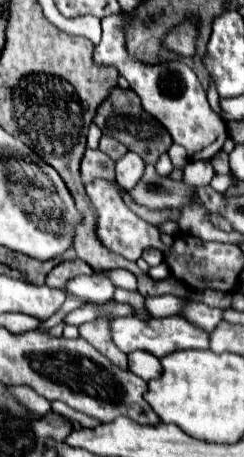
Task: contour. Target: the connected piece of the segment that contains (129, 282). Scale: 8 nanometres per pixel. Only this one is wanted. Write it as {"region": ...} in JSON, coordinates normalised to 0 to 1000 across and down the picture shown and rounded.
{"region":[[[467,586],[467,591],[434,591],[434,595],[402,595],[418,604],[443,604],[459,613],[459,621],[492,626],[492,630],[516,630],[516,635],[557,635],[557,608],[525,595],[525,591],[500,591],[500,586]]]}

